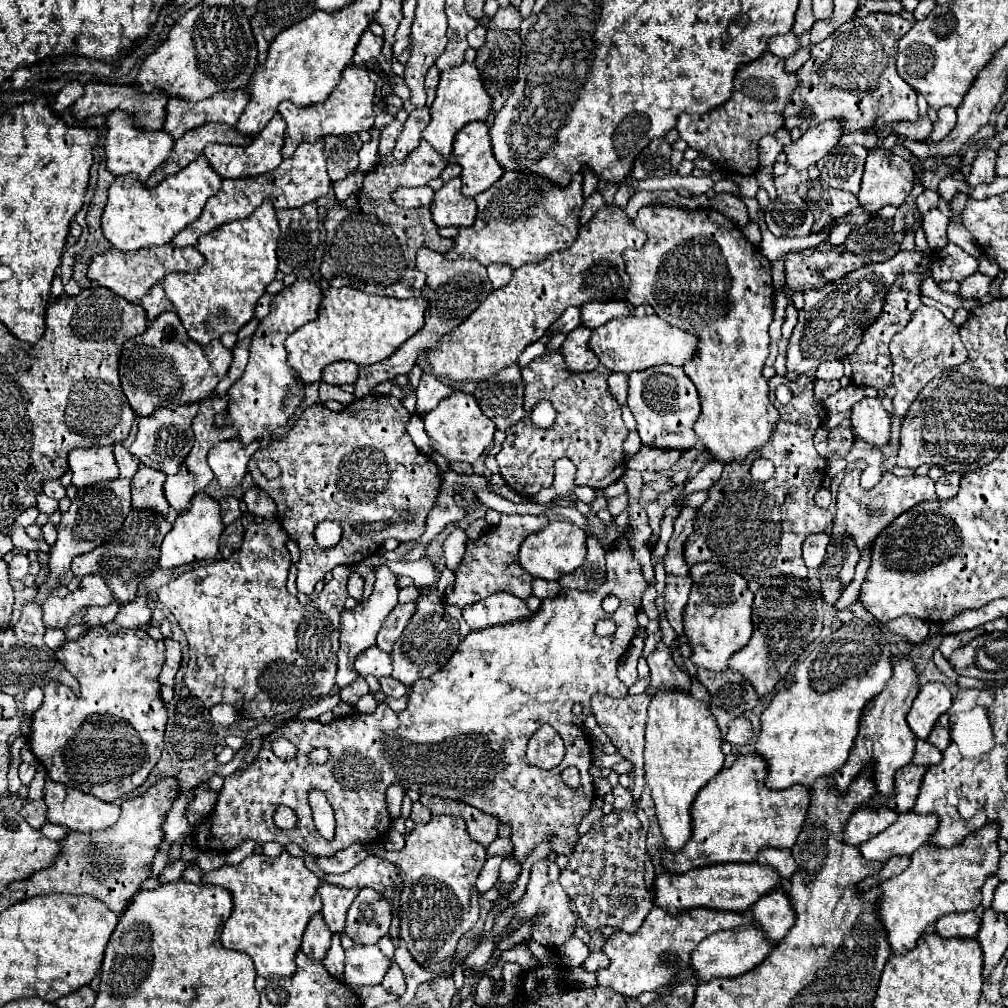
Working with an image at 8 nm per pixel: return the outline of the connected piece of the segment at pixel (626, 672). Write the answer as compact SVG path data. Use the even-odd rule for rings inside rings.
M633 638L627 652L621 656L619 660L619 680L625 686L633 686L637 680L637 660L641 658L641 650L643 650L643 638Z

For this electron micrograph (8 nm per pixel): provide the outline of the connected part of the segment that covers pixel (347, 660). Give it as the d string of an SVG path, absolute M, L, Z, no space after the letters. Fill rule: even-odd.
M381 564L381 566L377 568L377 580L375 580L375 586L373 586L373 592L371 592L369 600L359 602L355 608L341 612L341 622L339 622L339 634L341 634L339 642L341 642L341 648L339 648L339 652L337 652L339 670L337 670L337 678L335 678L335 684L337 684L339 688L345 688L345 686L349 686L351 682L355 682L355 680L359 678L359 674L357 674L353 662L355 662L355 658L357 658L363 650L375 646L375 636L377 636L377 632L379 632L379 628L381 628L385 616L387 616L389 610L397 604L397 590L399 590L399 586L397 586L397 576L395 576L385 564Z

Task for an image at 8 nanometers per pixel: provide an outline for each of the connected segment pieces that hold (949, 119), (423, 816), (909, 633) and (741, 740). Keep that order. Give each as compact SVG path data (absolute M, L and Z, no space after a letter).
M941 108L939 110L939 120L933 124L933 132L929 136L929 142L945 138L949 134L949 130L953 130L953 124L955 124L955 110Z
M413 802L413 808L411 808L411 820L417 824L417 822L427 822L431 818L431 812L421 804L421 802Z
M901 616L897 620L891 620L889 624L889 630L903 636L905 640L911 640L911 642L925 642L927 634L929 634L929 624L919 620L919 618L911 618L911 616Z
M739 716L735 720L729 722L729 732L725 736L727 742L731 742L733 746L735 744L745 744L749 738L753 736L753 726L751 726L751 720Z

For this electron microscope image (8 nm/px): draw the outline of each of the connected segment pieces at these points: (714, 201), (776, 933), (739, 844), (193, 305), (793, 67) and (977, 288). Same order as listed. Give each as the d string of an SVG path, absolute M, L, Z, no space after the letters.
M721 192L721 194L715 194L711 200L709 200L709 206L719 210L721 214L729 216L739 228L743 228L747 222L749 222L749 214L747 214L747 206L745 202L735 196L735 194L729 194L729 192Z
M775 888L767 894L763 894L753 906L751 912L761 924L761 928L767 932L771 940L781 940L795 924L797 912L791 904L789 894L783 888Z
M751 752L739 756L731 768L721 770L693 802L693 836L683 850L663 854L663 864L669 872L687 872L693 868L725 864L725 862L755 862L761 848L791 848L805 824L811 804L809 786L793 786L787 790L765 788L767 762L761 754Z
M265 200L249 218L221 224L213 232L199 236L197 248L205 256L205 264L197 272L171 272L165 276L165 294L195 342L209 344L225 332L237 334L253 318L257 300L277 274L277 238L275 208L271 200Z
M799 48L793 56L789 56L789 58L785 60L785 70L787 70L787 72L797 72L797 70L805 64L805 60L809 60L809 50Z
M975 272L973 276L969 276L969 280L961 282L959 298L963 298L963 300L983 298L989 292L989 284L991 284L991 280L987 276L983 276L981 272Z

